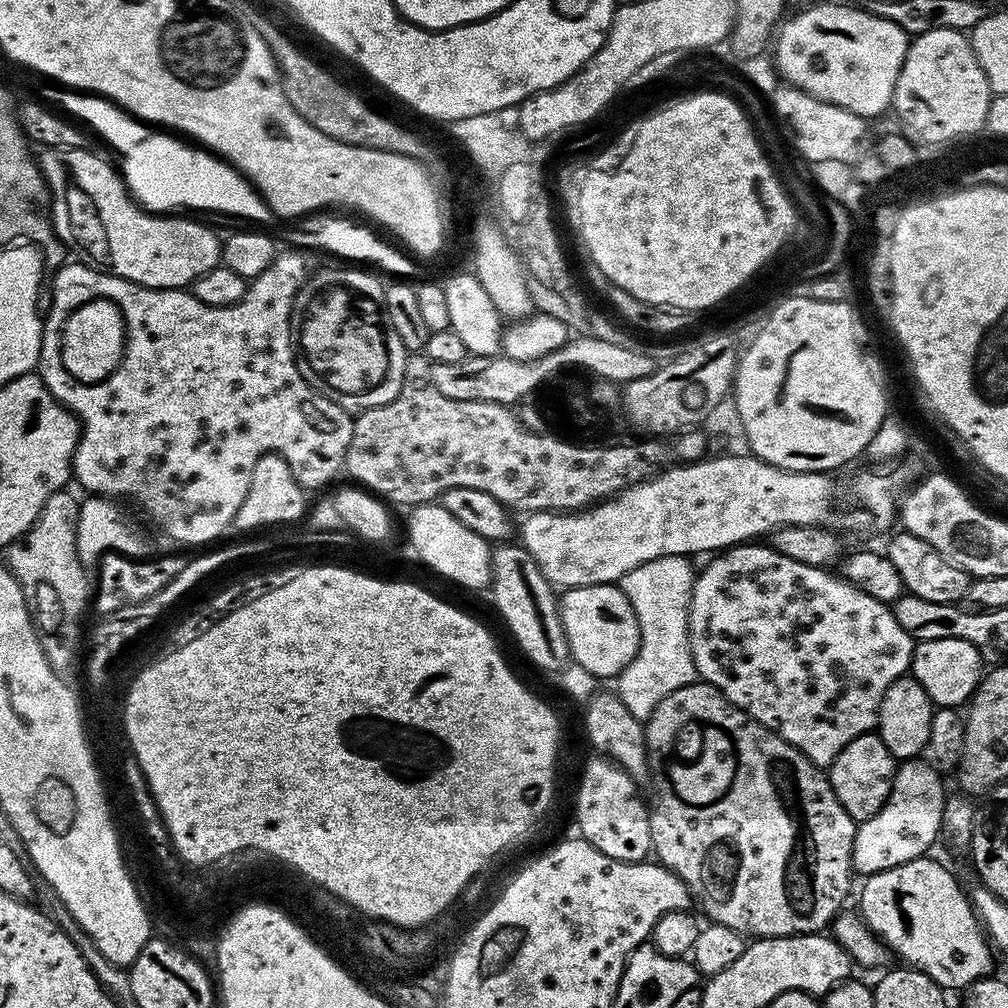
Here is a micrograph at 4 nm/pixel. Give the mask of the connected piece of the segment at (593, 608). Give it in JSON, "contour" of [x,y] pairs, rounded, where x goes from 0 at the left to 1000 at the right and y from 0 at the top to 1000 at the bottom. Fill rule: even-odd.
{"contour":[[[590,579],[589,581],[563,584],[555,592],[555,597],[556,616],[563,634],[566,654],[580,662],[590,673],[614,671],[620,661],[629,654],[635,639],[633,613],[630,612],[630,607],[625,597],[622,596],[621,589],[611,579]]]}

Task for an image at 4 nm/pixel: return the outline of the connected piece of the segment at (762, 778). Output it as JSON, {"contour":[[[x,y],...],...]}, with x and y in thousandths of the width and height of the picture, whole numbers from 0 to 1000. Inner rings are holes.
{"contour":[[[689,677],[663,688],[639,718],[639,727],[643,741],[645,778],[651,781],[651,799],[648,797],[645,802],[647,845],[654,856],[677,871],[679,878],[686,883],[692,901],[694,897],[695,903],[702,908],[701,912],[708,917],[724,919],[742,931],[805,929],[816,926],[833,908],[838,900],[837,892],[845,881],[845,844],[851,820],[850,814],[839,808],[835,796],[831,796],[820,769],[802,755],[792,743],[784,740],[784,736],[725,698],[707,679]]]}

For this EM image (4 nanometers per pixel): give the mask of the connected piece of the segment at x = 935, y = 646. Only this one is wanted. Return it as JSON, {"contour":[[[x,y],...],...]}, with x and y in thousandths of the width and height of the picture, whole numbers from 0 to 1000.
{"contour":[[[954,633],[914,635],[905,644],[903,670],[911,677],[911,681],[915,681],[915,685],[919,685],[929,702],[951,703],[959,699],[977,667],[978,657],[972,651],[970,641]]]}

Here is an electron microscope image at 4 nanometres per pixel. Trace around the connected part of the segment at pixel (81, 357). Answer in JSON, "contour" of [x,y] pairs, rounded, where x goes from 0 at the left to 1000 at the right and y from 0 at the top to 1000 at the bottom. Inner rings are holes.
{"contour":[[[107,294],[91,296],[87,302],[79,302],[79,306],[71,306],[71,313],[62,313],[62,319],[58,327],[54,329],[54,335],[48,335],[41,328],[40,343],[46,343],[46,347],[54,347],[56,357],[60,357],[60,363],[63,363],[75,379],[83,381],[99,381],[103,373],[113,369],[117,365],[117,359],[121,357],[125,349],[125,313],[121,304]]]}

